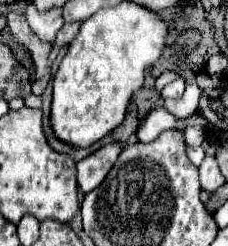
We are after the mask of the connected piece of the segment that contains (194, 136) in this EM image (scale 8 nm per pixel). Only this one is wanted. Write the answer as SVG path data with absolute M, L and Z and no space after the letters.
M187 127L185 129L185 141L189 147L199 147L205 137L205 131L201 127Z

